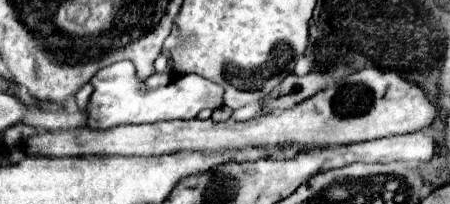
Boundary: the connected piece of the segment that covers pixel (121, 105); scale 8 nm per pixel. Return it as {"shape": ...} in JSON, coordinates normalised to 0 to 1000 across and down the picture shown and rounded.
{"shape":[[[276,294],[213,353],[200,392],[209,461],[196,500],[196,618],[200,627],[244,627],[262,608],[338,608],[360,588],[427,588],[453,529],[489,529],[498,431],[471,392],[458,392],[440,363],[409,363],[387,382],[378,412],[347,441],[320,441],[302,382],[298,314]]]}

